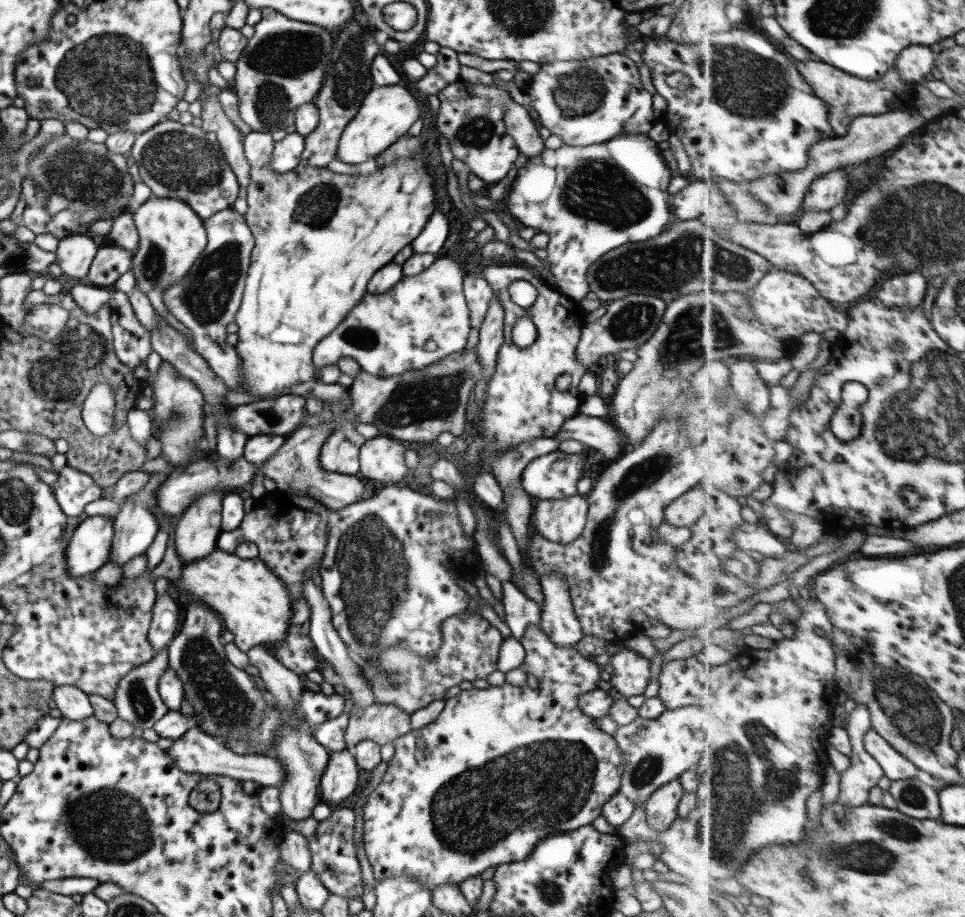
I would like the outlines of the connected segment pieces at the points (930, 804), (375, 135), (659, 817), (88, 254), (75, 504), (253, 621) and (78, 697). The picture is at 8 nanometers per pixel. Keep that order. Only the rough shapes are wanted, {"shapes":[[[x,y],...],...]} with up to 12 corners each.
{"shapes":[[[920,778],[890,788],[898,811],[942,820],[941,791]],[[405,83],[371,89],[337,158],[368,167],[420,118]],[[679,780],[660,786],[643,807],[652,830],[679,818],[685,790]],[[80,230],[59,239],[56,263],[77,280],[89,274],[98,253]],[[71,463],[50,486],[66,516],[80,520],[84,506],[102,498],[89,474]],[[214,549],[171,584],[247,652],[282,640],[291,594],[259,558]],[[77,686],[53,689],[63,718],[84,721],[93,716],[89,696]]]}

